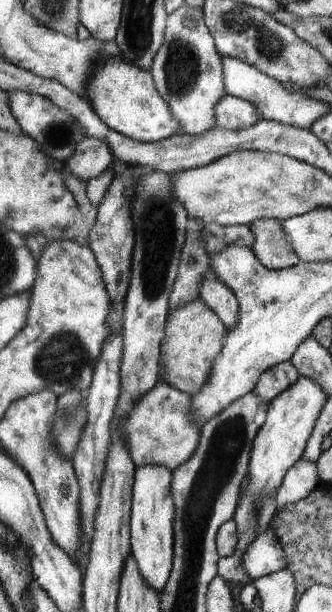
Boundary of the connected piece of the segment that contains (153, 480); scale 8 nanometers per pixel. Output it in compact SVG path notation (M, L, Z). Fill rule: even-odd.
M160 464L137 467L132 482L132 503L129 519L130 551L136 560L140 575L159 595L169 580L173 568L175 516L171 483L173 471Z

